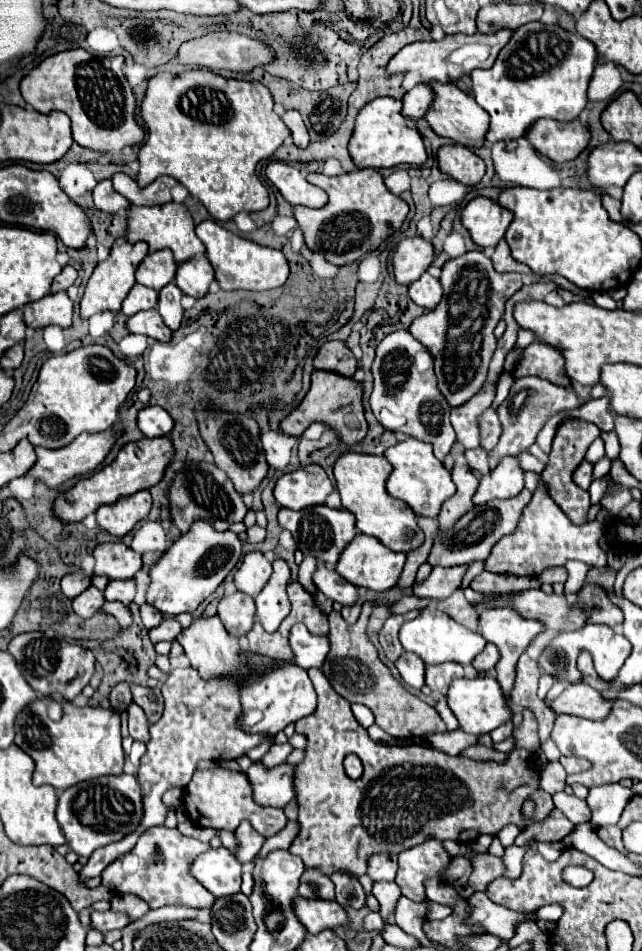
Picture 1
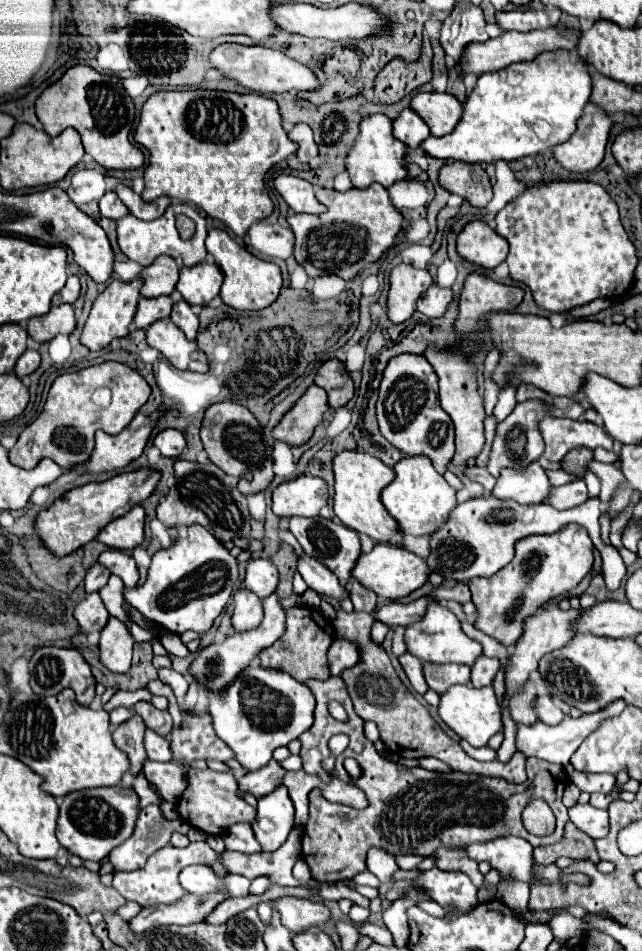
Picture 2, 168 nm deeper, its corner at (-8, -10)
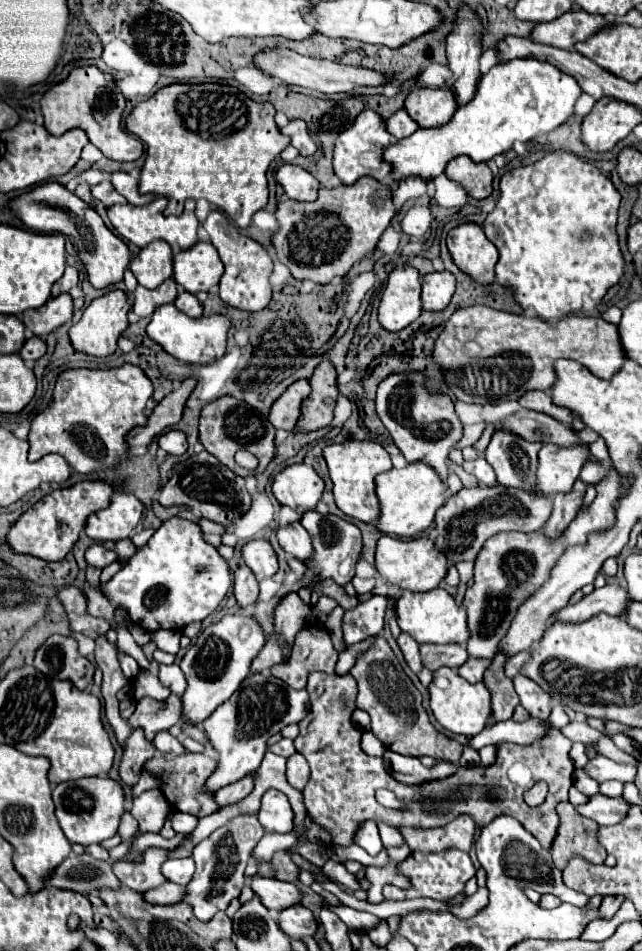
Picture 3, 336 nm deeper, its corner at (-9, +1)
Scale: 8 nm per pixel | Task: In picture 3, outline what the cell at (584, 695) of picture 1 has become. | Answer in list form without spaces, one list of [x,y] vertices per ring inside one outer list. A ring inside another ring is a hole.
[[[516,675],[514,679],[514,689],[520,695],[520,705],[534,717],[548,717],[552,709],[552,697],[550,693],[542,691],[532,679],[524,675]]]

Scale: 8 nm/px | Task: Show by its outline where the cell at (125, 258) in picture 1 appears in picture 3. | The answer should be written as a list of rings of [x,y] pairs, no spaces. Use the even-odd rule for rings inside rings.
[[[114,289],[108,291],[106,295],[94,299],[86,309],[82,319],[70,327],[70,341],[74,345],[76,351],[84,351],[88,355],[96,355],[96,357],[104,357],[116,351],[116,341],[118,337],[124,333],[124,329],[128,327],[128,311],[132,309],[132,303],[128,299],[128,295],[122,289]]]

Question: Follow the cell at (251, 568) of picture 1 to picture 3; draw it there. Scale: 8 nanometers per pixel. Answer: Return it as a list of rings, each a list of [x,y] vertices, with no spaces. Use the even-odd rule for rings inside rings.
[[[266,539],[248,541],[242,547],[242,559],[252,569],[252,573],[256,575],[258,581],[272,577],[278,571],[278,557],[276,557],[270,541],[266,541]]]

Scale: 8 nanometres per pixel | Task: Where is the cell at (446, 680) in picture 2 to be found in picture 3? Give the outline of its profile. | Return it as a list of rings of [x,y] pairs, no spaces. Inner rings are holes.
[[[420,645],[422,665],[430,671],[438,671],[440,667],[458,669],[466,663],[468,653],[460,645]]]

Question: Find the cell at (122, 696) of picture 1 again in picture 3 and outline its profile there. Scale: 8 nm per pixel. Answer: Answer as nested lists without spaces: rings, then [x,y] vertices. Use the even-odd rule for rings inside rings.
[[[136,727],[132,729],[132,733],[128,735],[126,743],[124,743],[124,757],[120,763],[120,777],[126,785],[136,785],[142,765],[154,757],[156,749],[154,745],[144,737],[144,729]]]

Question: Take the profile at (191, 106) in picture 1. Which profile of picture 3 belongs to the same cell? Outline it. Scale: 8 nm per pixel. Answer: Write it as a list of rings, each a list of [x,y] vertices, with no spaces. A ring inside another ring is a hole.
[[[172,83],[158,89],[150,99],[138,103],[126,119],[126,129],[146,145],[140,193],[162,195],[170,201],[208,199],[238,227],[248,227],[252,215],[268,203],[268,165],[290,145],[290,137],[280,133],[274,115],[276,109],[270,101],[252,101],[224,83]]]

